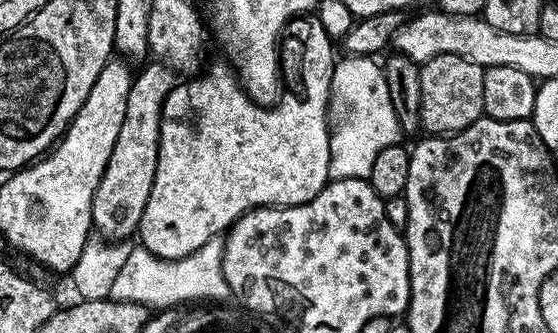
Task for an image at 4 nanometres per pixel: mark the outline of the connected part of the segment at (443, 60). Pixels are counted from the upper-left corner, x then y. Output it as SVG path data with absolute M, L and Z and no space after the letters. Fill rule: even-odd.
M441 55L432 57L420 67L421 130L442 137L463 131L477 119L483 118L484 69L464 57Z

